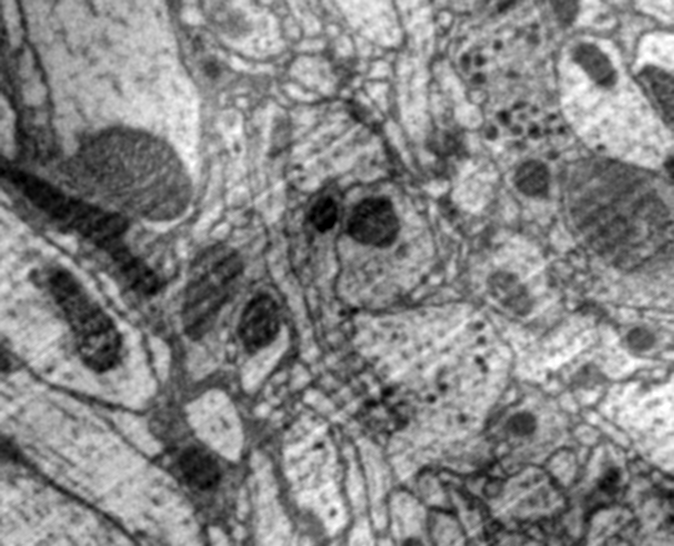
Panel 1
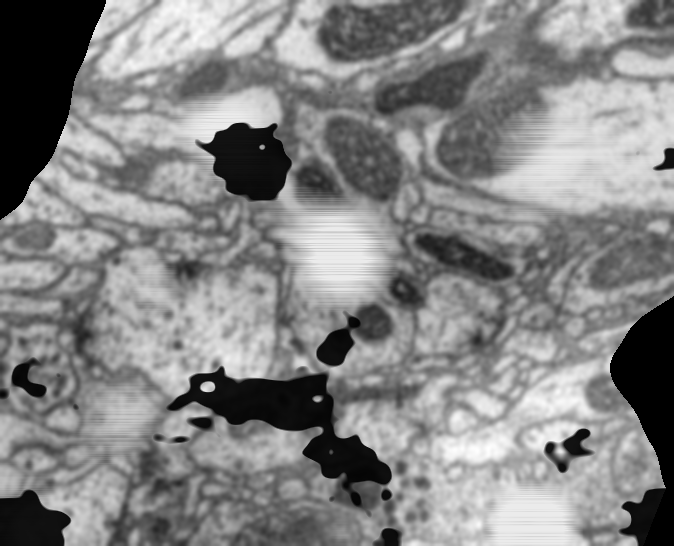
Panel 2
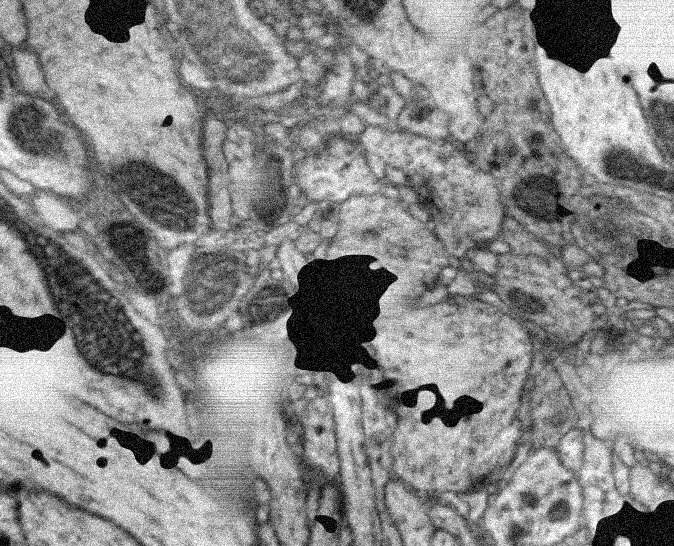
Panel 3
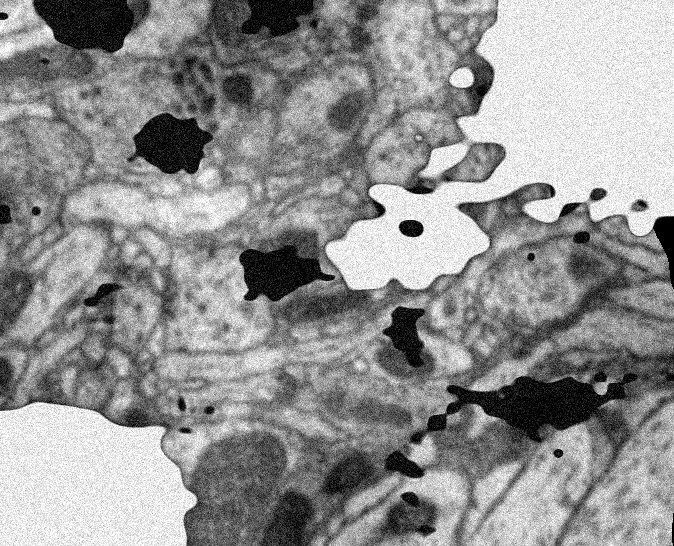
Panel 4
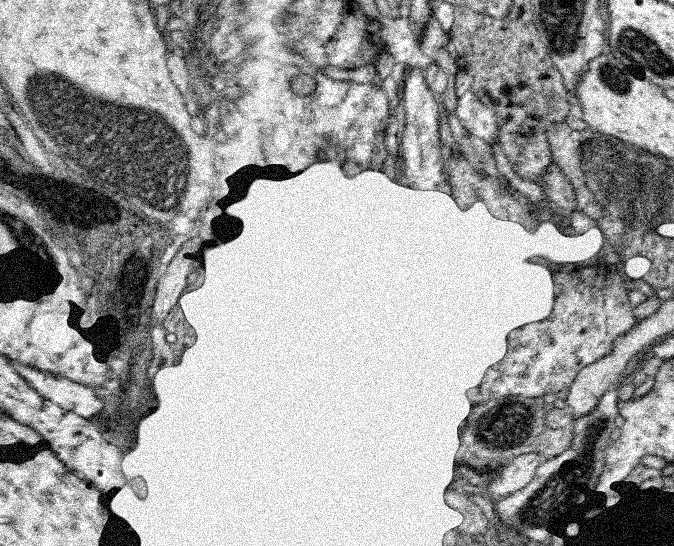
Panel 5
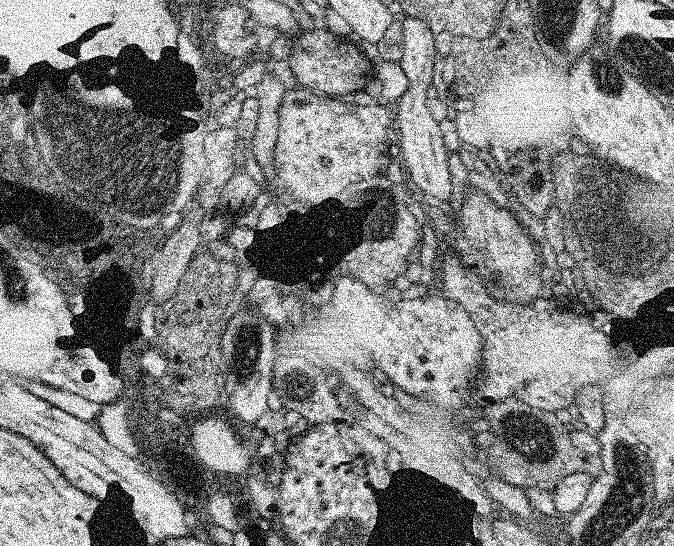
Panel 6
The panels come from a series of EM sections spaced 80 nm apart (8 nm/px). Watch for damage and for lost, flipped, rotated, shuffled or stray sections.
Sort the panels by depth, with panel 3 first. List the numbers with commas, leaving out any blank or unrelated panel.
3, 2, 1, 4, 6, 5

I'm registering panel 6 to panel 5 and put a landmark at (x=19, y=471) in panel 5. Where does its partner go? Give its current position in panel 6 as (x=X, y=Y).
(x=26, y=480)

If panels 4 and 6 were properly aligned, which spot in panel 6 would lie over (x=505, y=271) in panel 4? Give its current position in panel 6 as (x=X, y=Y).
(x=338, y=456)

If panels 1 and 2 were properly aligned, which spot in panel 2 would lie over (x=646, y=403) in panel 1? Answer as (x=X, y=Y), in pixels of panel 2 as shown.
(x=92, y=514)

